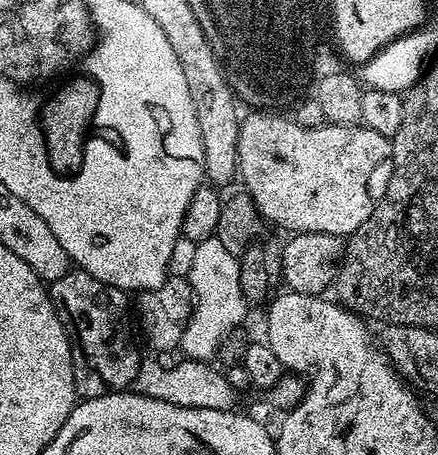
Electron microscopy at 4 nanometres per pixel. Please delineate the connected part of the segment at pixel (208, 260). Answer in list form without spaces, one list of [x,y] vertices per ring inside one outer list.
[[[215,236],[196,244],[192,266],[187,276],[193,296],[193,308],[179,348],[186,358],[212,360],[223,338],[245,321],[243,319],[249,310],[249,304],[241,289],[241,271],[242,264],[238,256],[229,253],[229,249]]]

